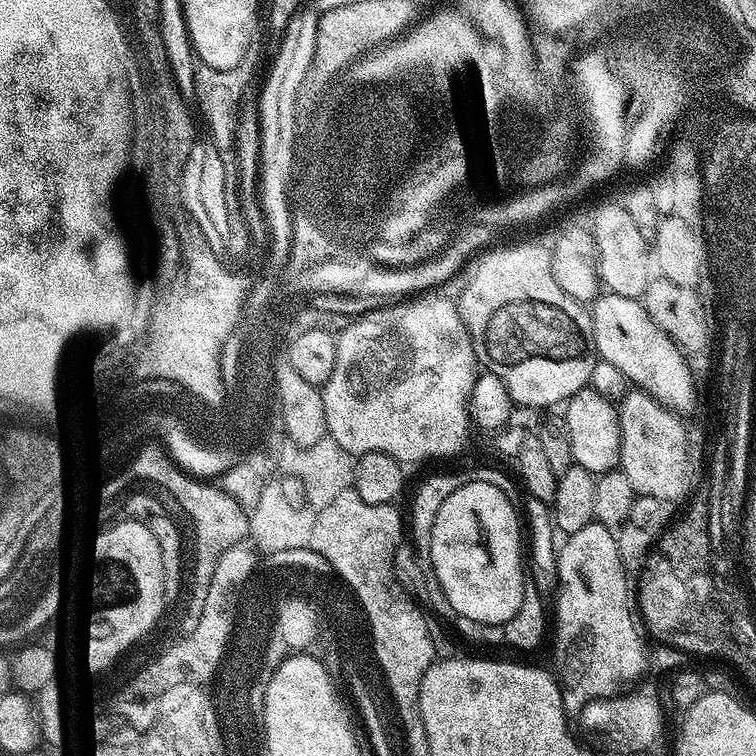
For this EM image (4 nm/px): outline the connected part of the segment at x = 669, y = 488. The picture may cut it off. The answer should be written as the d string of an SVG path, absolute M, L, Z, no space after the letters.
M639 390L627 392L619 401L618 411L622 434L618 468L630 478L630 486L636 495L664 498L674 506L679 505L679 500L687 501L690 495L686 489L694 479L694 471L685 459L688 449L685 421L680 421L683 419L677 413L659 404L649 392Z

